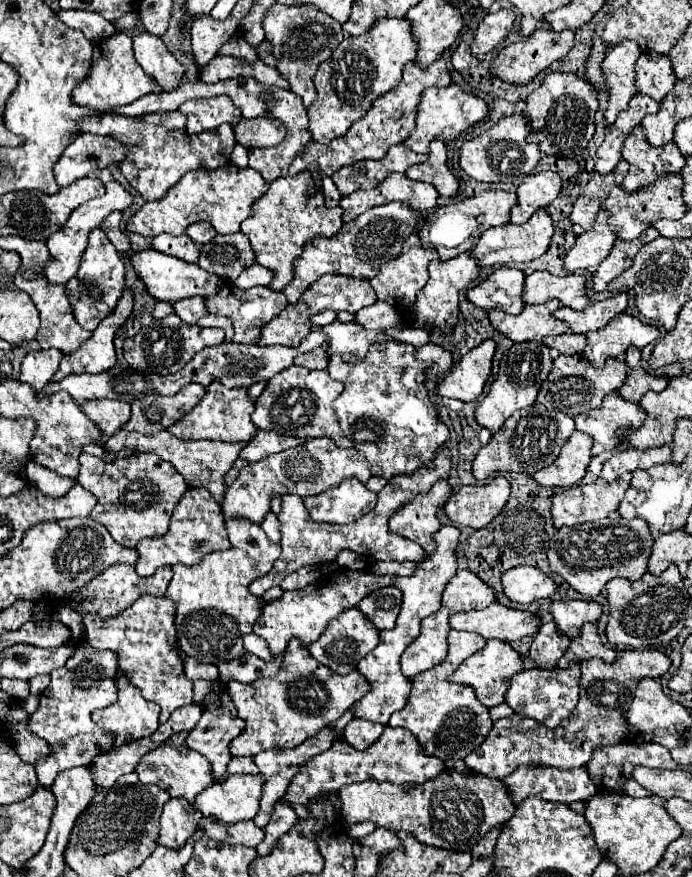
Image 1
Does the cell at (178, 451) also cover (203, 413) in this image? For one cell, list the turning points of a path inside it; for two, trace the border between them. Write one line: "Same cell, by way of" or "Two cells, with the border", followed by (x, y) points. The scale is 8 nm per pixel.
Two cells, with the border (167, 430), (172, 436), (183, 441), (211, 440), (225, 443), (246, 441), (247, 443)

